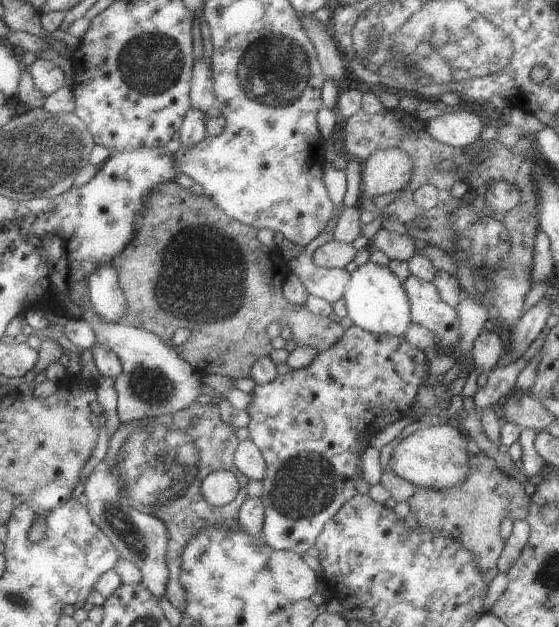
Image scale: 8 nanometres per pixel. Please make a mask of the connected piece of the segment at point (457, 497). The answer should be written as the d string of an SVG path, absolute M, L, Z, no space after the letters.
M481 451L470 459L472 471L470 477L452 487L438 491L421 487L409 501L412 510L417 514L419 523L429 529L444 531L456 541L460 541L466 549L476 555L476 561L484 573L499 565L507 539L502 535L503 523L506 519L527 520L535 503L532 488L518 478L514 479L511 472L502 469L496 459Z

